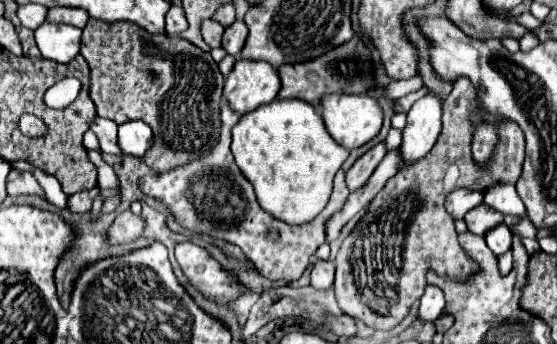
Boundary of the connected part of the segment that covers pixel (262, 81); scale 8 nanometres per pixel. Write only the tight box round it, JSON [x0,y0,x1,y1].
[224,58,280,116]

